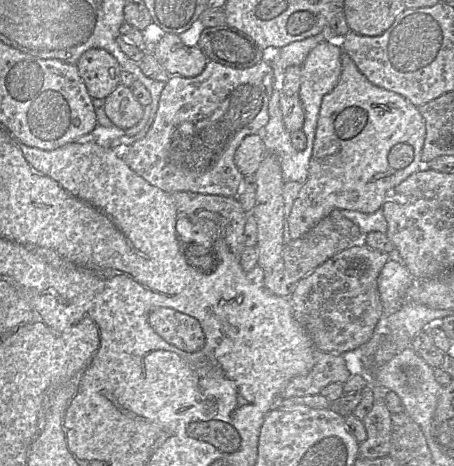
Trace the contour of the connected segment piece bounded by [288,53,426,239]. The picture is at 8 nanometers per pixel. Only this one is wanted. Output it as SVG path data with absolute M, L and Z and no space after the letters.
M341 55L341 75L335 88L323 97L315 133L308 177L302 184L288 217L292 239L311 230L333 210L353 210L366 214L380 209L391 191L410 175L422 169L425 121L418 107L403 96L373 85L353 60Z

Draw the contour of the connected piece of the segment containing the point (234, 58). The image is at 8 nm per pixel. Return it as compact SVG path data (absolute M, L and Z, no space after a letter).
M226 23L203 28L197 47L208 61L231 68L250 68L262 60L262 49L250 37Z

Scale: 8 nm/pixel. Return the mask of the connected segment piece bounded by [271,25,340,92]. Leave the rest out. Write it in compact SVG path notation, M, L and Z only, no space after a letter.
M327 28L321 33L293 42L279 49L278 55L271 63L274 69L274 89L282 92L285 70L290 66L301 66L306 56L320 43L328 40L340 40L332 36L332 31Z

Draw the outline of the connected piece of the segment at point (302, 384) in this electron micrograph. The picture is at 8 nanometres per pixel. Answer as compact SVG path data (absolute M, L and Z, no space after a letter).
M315 349L314 366L306 375L294 377L281 394L281 398L315 395L330 383L345 383L351 376L346 361L338 354Z

